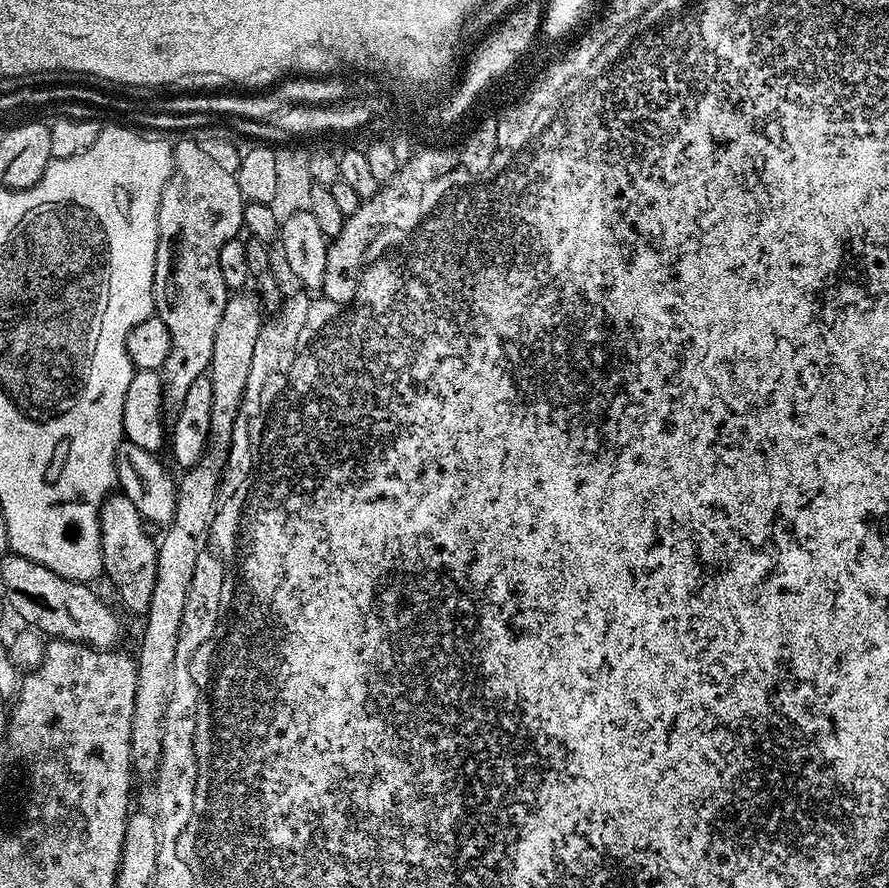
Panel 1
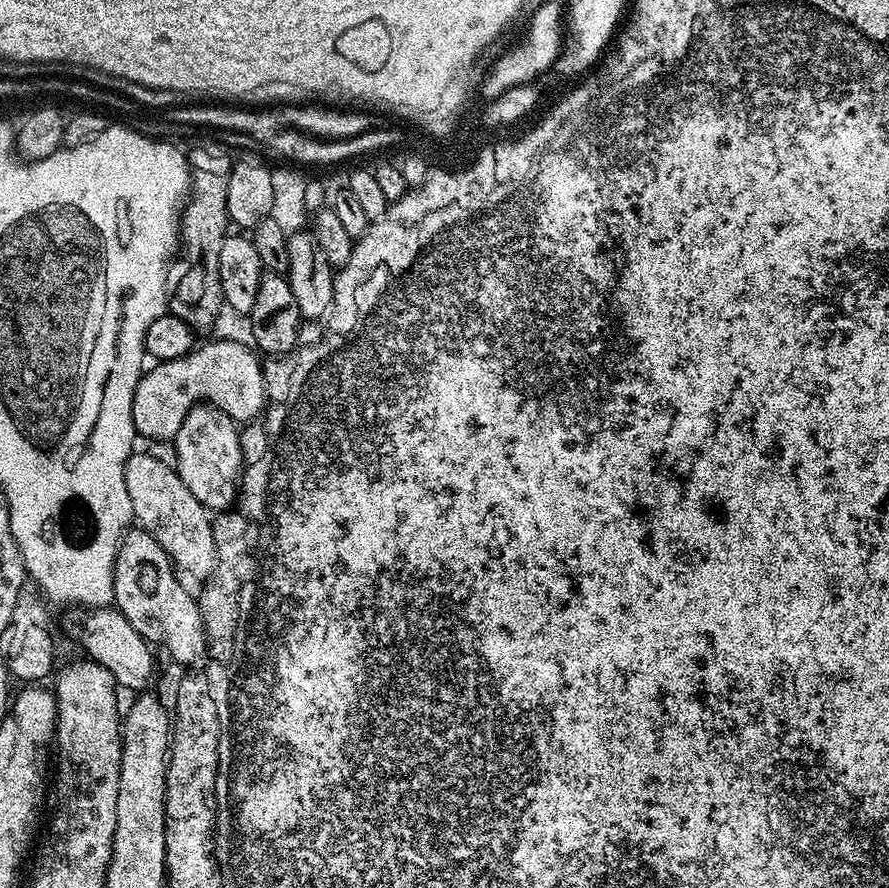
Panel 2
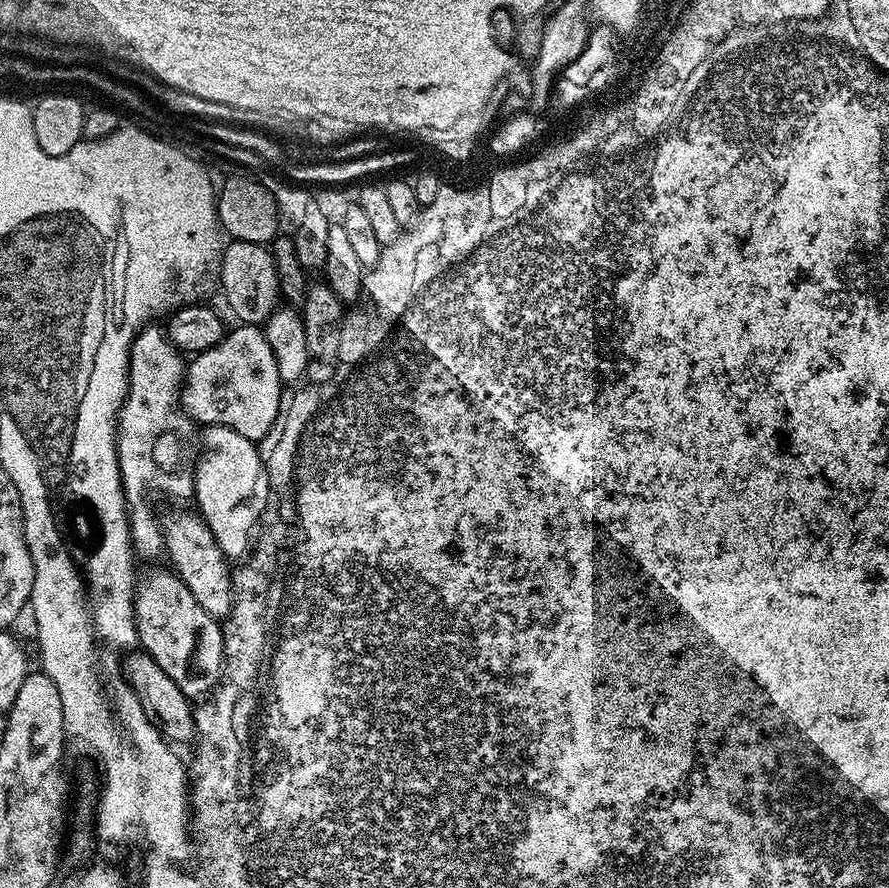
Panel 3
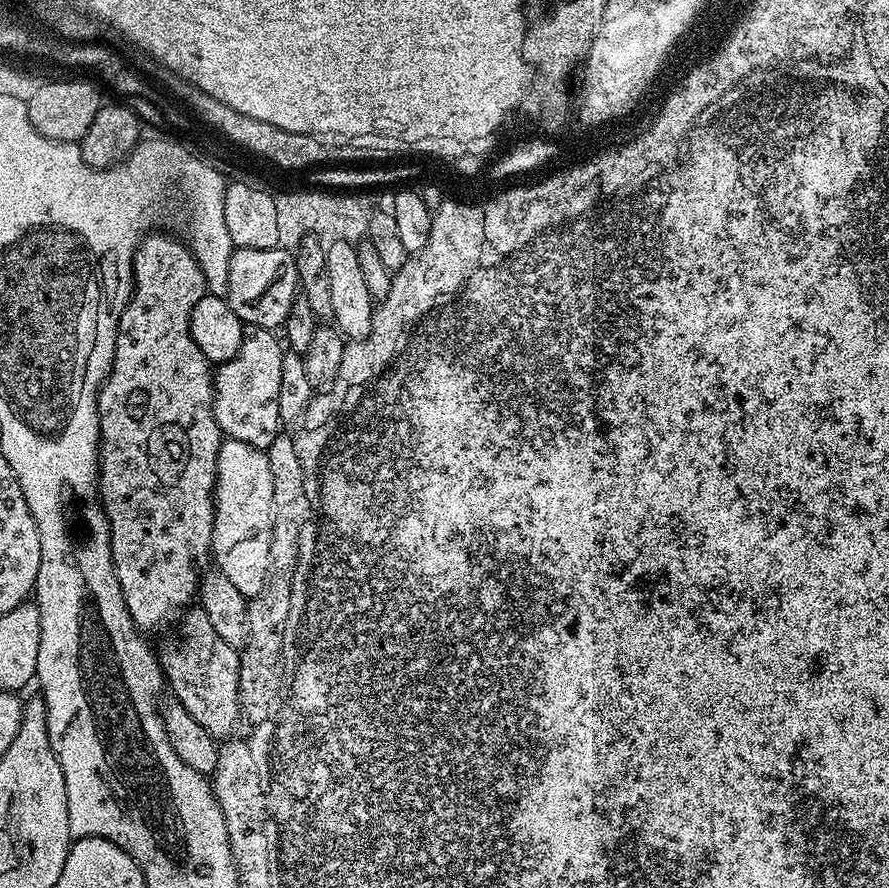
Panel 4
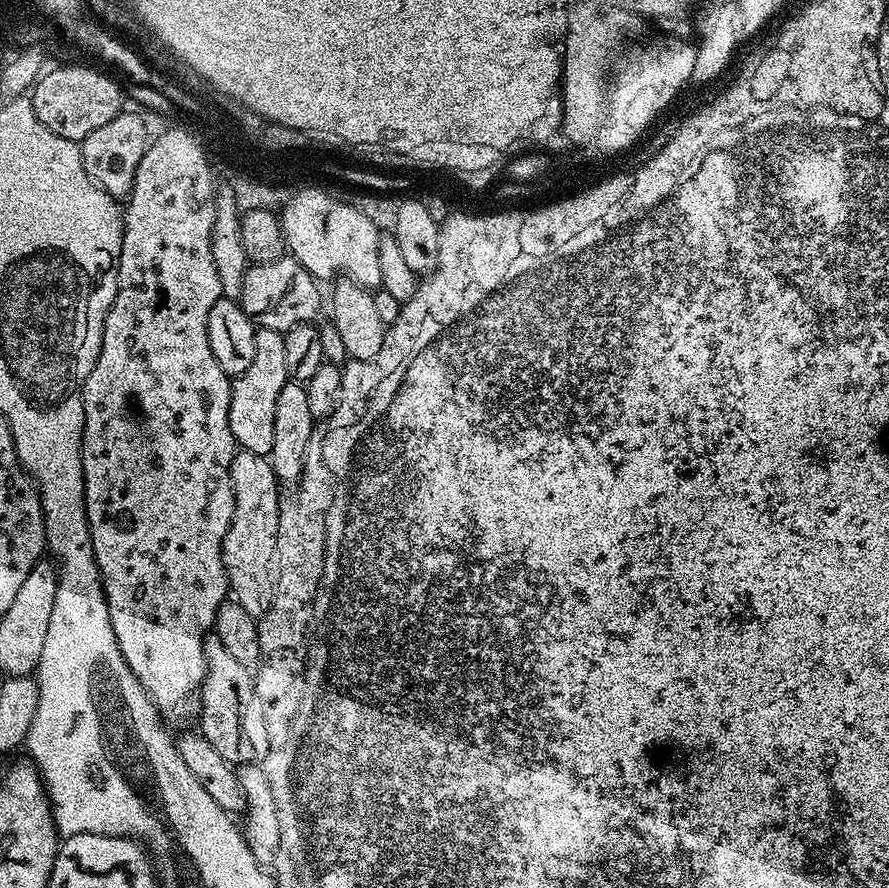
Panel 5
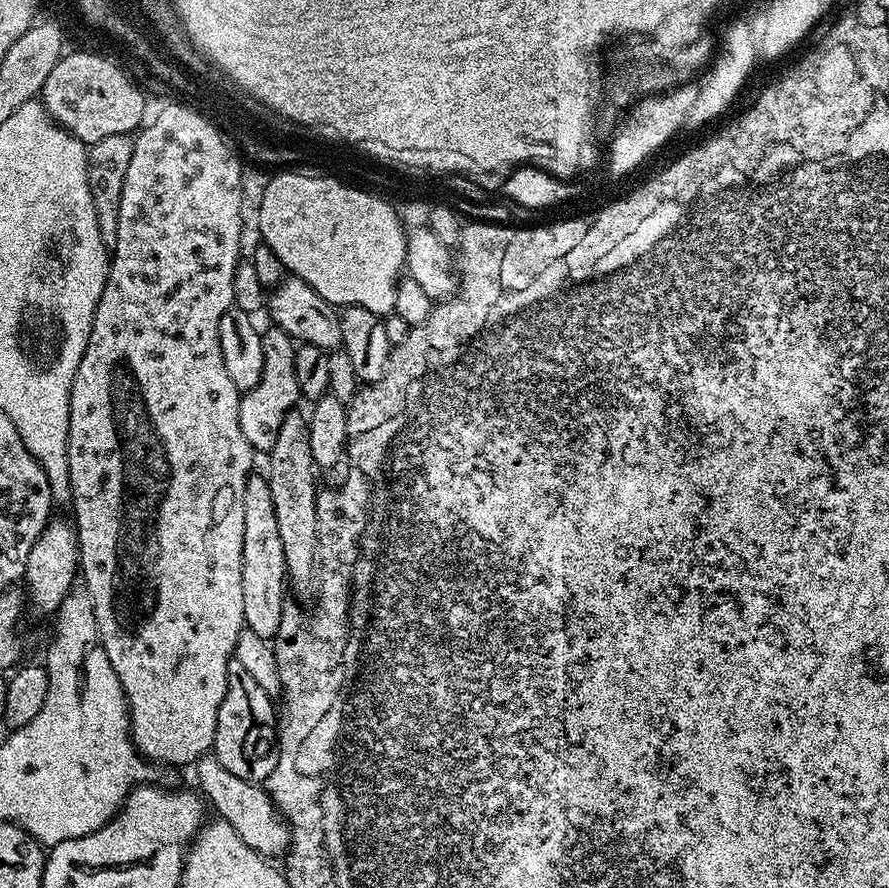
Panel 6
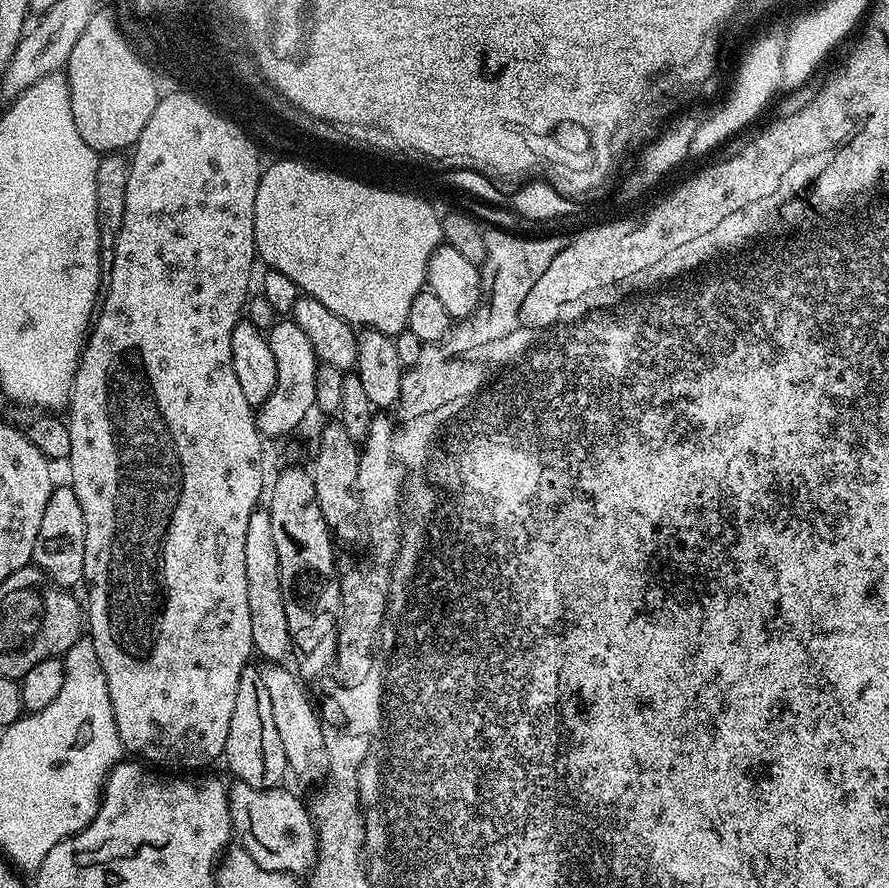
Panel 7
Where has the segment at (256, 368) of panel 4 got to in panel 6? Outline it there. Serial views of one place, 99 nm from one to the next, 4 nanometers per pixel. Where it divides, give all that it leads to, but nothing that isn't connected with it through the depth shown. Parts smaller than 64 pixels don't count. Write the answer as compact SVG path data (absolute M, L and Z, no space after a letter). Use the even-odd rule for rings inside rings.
M272 326L269 327L269 332L266 331L261 335L262 350L264 351L264 379L260 385L254 390L243 393L240 397L240 409L238 410L238 422L242 426L242 434L246 434L246 442L250 442L253 453L267 454L271 452L274 442L278 442L278 430L282 430L282 422L287 418L289 412L297 407L296 400L301 399L300 391L298 390L298 374L294 374L294 358L296 357L297 345L294 343L291 336L283 332L281 328ZM280 352L280 356L278 353ZM280 360L280 369L272 368L272 364L278 363ZM280 383L280 392L276 388L271 388L268 384Z

